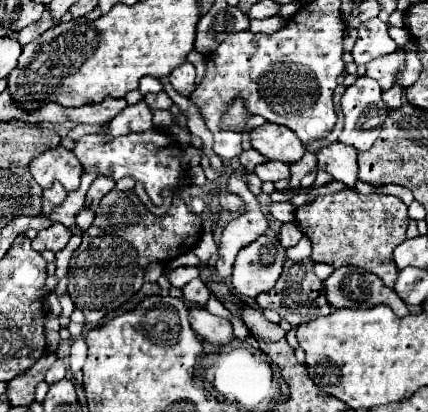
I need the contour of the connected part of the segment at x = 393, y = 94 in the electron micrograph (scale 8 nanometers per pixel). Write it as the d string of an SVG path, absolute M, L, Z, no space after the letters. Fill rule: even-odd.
M391 86L387 92L383 92L383 98L385 98L385 102L387 102L387 104L385 104L385 106L387 106L387 112L391 112L391 110L395 110L397 106L403 104L403 102L401 102L401 100L403 100L403 94L405 94L405 92L403 92L399 86Z

